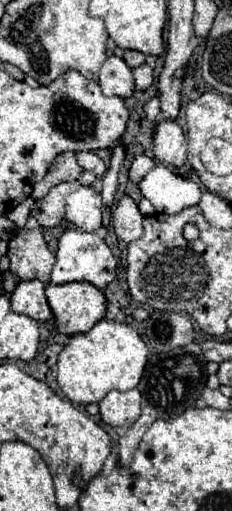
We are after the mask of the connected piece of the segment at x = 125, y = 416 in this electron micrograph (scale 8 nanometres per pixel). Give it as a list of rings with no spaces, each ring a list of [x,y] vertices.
[[[110,391],[100,401],[100,417],[106,425],[112,427],[130,427],[140,417],[140,391]]]

